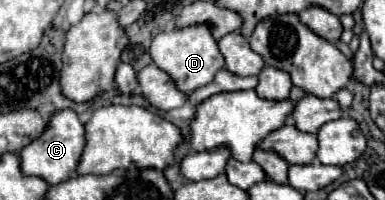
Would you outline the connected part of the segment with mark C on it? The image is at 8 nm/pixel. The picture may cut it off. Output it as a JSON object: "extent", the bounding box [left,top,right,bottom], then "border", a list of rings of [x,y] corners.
{"extent":[19,110,85,184],"border":[[[61,110],[55,112],[43,130],[43,134],[35,140],[31,140],[23,150],[19,150],[21,158],[21,172],[25,176],[39,176],[47,184],[57,184],[75,174],[75,166],[81,158],[81,150],[85,146],[85,132],[83,124],[79,122],[77,114],[73,110]]]}

